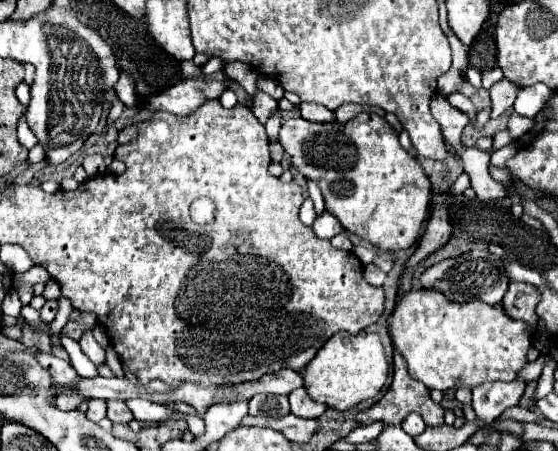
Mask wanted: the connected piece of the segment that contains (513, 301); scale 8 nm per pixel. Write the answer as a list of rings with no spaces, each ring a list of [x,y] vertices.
[[[514,281],[514,283],[510,283],[510,287],[502,299],[502,305],[504,305],[504,311],[512,319],[520,319],[530,325],[538,323],[538,317],[534,313],[536,305],[538,305],[538,287],[534,287],[530,283]]]

